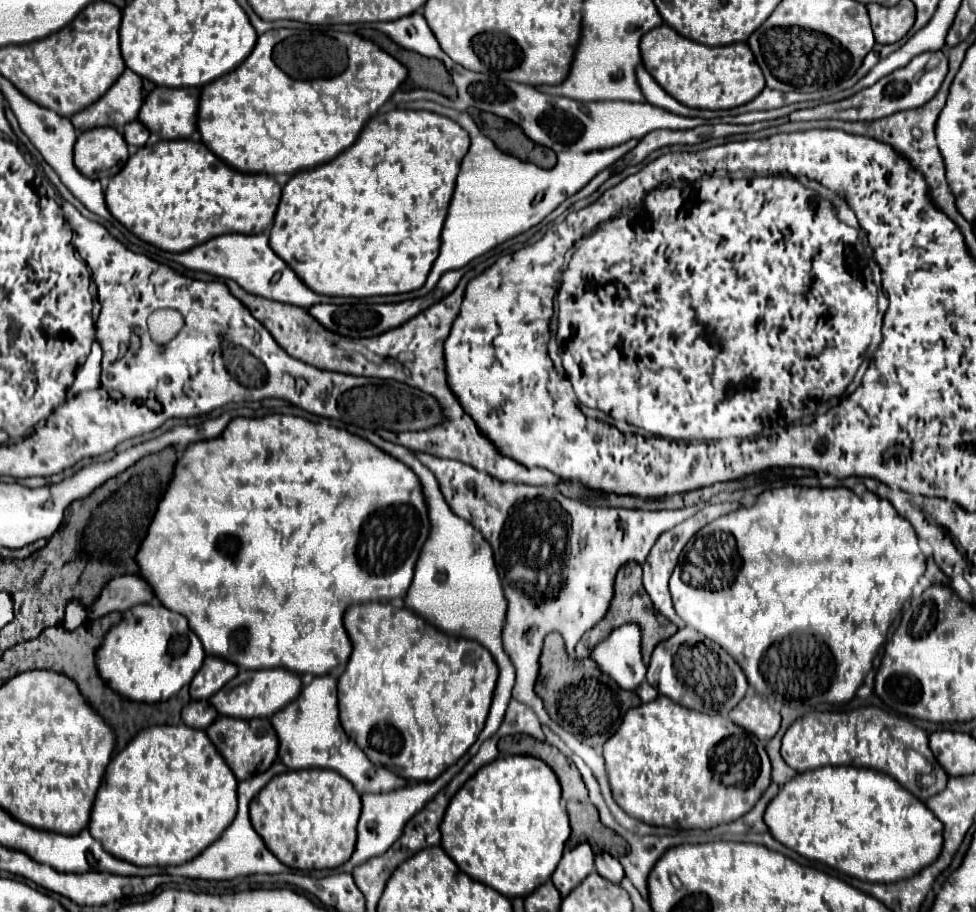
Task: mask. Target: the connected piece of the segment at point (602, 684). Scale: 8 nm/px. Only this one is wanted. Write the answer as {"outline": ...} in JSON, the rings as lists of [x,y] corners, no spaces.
{"outline":[[[556,632],[548,634],[544,640],[540,656],[540,672],[534,690],[544,700],[550,718],[592,748],[602,748],[602,744],[622,724],[624,714],[630,708],[642,704],[634,692],[622,690],[612,678],[602,674],[596,664],[588,662],[588,670],[578,670],[578,666],[566,656],[564,640]]]}

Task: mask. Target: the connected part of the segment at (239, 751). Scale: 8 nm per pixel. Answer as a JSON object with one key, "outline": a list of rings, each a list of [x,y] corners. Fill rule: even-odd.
{"outline":[[[220,716],[214,720],[214,724],[206,730],[208,738],[220,752],[220,756],[226,760],[230,770],[234,772],[236,780],[246,780],[258,772],[266,772],[266,768],[272,766],[272,762],[278,758],[278,736],[272,728],[270,720],[234,720]]]}

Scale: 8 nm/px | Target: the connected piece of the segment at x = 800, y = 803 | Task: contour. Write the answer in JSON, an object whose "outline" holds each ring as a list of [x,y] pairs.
{"outline":[[[826,766],[796,774],[770,800],[764,812],[764,822],[780,844],[798,852],[808,860],[828,864],[830,868],[866,882],[894,882],[914,876],[938,858],[942,850],[942,824],[916,798],[910,796],[890,776],[856,766]]]}

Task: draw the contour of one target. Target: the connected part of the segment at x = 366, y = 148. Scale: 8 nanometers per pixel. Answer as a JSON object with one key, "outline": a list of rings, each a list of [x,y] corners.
{"outline":[[[390,110],[372,116],[346,152],[328,164],[302,170],[286,182],[270,230],[270,248],[318,294],[362,298],[422,288],[438,258],[440,230],[468,146],[470,138],[466,130],[454,120],[434,112]]]}

